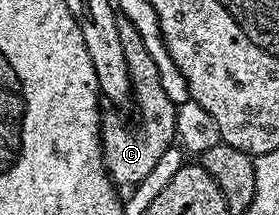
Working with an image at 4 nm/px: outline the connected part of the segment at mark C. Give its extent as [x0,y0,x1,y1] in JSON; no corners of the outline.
[100,16,177,188]

